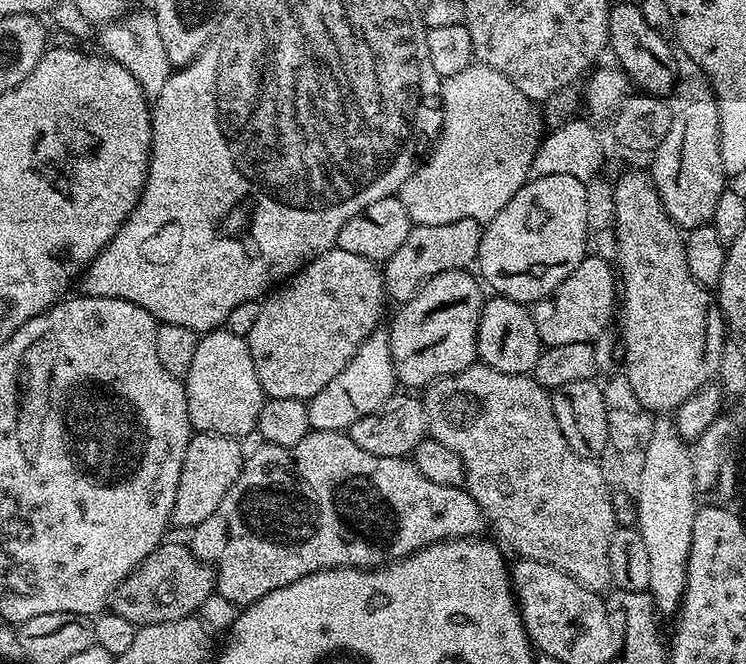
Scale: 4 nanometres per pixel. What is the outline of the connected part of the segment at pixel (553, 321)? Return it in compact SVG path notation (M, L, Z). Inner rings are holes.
M585 255L578 266L574 266L566 279L563 280L556 291L550 296L545 296L543 300L536 301L531 309L534 318L534 326L538 330L538 338L541 345L553 348L554 346L567 346L569 342L582 342L592 344L604 332L604 327L612 320L612 311L618 308L618 276L614 271L613 265L607 260L603 260L600 255Z

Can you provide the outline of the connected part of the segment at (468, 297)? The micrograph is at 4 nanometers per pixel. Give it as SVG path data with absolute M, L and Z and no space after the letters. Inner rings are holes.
M468 270L443 272L430 278L393 318L392 328L387 329L388 345L397 381L408 387L405 389L423 390L435 380L458 374L477 363L478 322L486 292L481 281L470 273Z

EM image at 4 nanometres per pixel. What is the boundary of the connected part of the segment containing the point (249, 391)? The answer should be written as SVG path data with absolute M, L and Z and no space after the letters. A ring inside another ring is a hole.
M213 330L200 336L194 363L186 377L188 421L197 433L245 438L256 432L258 414L265 402L264 391L254 371L247 339L227 330Z

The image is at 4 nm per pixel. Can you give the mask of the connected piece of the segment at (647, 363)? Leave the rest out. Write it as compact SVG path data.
M624 172L617 180L614 180L614 233L618 250L618 276L622 281L622 312L624 308L624 368L623 371L630 378L630 386L634 394L638 394L638 402L652 414L671 413L686 398L690 398L703 384L713 383L714 377L720 370L720 351L726 343L726 325L724 317L720 315L719 303L714 299L713 293L703 288L690 274L690 266L686 266L686 250L684 249L684 236L681 229L666 214L662 206L662 198L656 193L656 187L652 185L651 175L644 172Z

